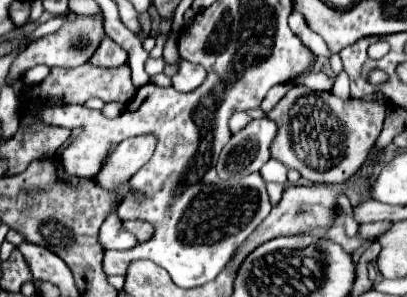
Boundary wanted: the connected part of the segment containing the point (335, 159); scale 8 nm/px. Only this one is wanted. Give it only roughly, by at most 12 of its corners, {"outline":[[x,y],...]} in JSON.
{"outline":[[295,85],[267,117],[271,159],[343,183],[385,105]]}

